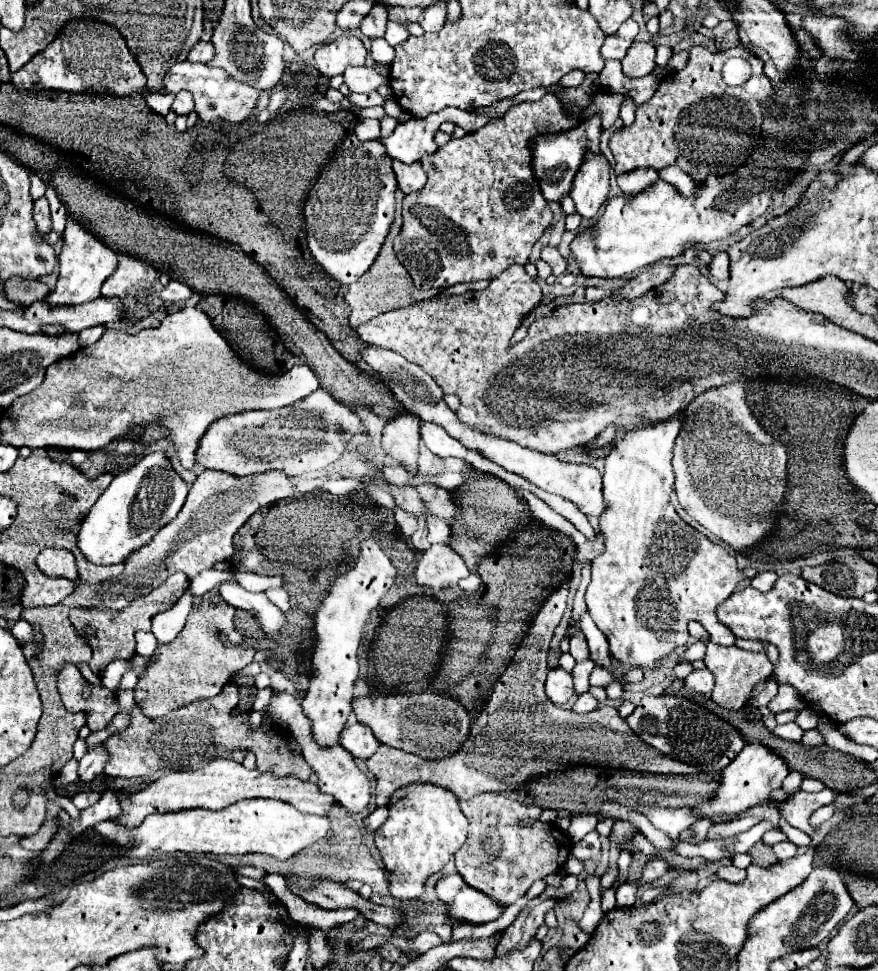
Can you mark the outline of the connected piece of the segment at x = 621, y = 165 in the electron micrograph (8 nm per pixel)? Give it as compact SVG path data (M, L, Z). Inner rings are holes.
M692 46L688 64L678 72L666 74L660 80L654 96L648 102L638 106L634 124L622 126L612 132L610 150L616 160L614 172L624 174L624 172L638 170L638 168L646 168L646 166L654 168L654 170L662 170L666 166L680 166L682 172L686 172L696 184L704 184L704 180L708 176L720 178L724 174L732 174L740 166L744 166L744 162L748 162L748 158L750 158L748 154L758 148L760 140L764 140L764 136L762 136L764 108L768 104L772 104L774 90L772 90L772 84L770 84L768 76L764 74L762 66L764 66L764 62L758 56L750 54L742 46L724 50L724 52L710 52L704 46ZM732 56L746 58L752 64L752 76L748 78L748 82L744 82L740 86L728 86L722 80L722 66Z

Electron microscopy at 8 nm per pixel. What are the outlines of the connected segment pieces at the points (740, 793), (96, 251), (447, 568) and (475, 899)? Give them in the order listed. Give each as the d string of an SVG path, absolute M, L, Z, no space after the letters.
M746 744L744 750L720 772L720 782L716 788L716 794L702 804L690 808L696 814L702 816L716 816L716 814L742 814L752 806L776 806L778 802L772 800L772 792L780 790L782 780L788 776L788 766L784 766L784 760L776 756L774 752L768 752L762 744Z
M68 214L68 224L62 238L64 238L64 248L60 252L60 276L54 294L48 296L48 304L76 306L96 300L100 296L100 288L104 280L116 270L118 252L112 250L108 244L104 244L90 230L86 230L86 226L74 214Z
M434 544L426 550L416 568L416 582L430 588L450 588L456 586L460 578L466 578L470 572L464 560L450 548Z
M458 872L442 876L436 884L436 894L438 900L448 906L448 916L464 918L474 924L496 920L506 910L488 894L468 886Z

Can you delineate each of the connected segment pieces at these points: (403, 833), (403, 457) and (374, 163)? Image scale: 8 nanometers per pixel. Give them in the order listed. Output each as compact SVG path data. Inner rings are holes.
M412 784L396 790L388 804L388 820L376 830L376 846L388 870L396 872L390 892L404 902L418 902L424 894L424 880L440 872L468 836L468 820L456 796L434 784Z
M404 410L392 416L382 432L384 452L406 466L408 472L416 474L418 468L418 442L420 442L420 416Z
M350 134L344 144L332 154L330 162L320 172L318 180L308 192L308 200L304 202L304 222L306 222L306 242L308 252L314 262L338 284L356 282L376 260L376 252L380 252L384 238L388 234L388 226L394 220L394 192L396 192L396 176L392 170L392 158L384 152L384 146L378 140L362 142L356 134Z

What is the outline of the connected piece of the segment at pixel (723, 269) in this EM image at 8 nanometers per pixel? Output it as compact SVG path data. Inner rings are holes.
M718 252L718 254L712 256L710 272L718 280L726 280L728 278L728 254L726 252Z

